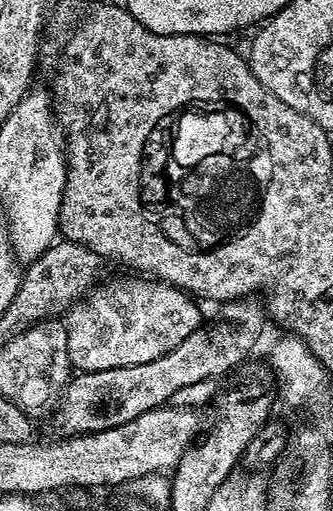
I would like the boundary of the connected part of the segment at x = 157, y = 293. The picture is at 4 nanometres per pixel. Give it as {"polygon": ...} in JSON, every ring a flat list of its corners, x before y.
{"polygon":[[155,278,136,279,140,280,112,280,109,284,101,283,67,309,69,358,73,369,80,372,97,372,154,362,154,358,170,354,174,346,182,346,182,342,186,342,186,338,190,338,194,330,201,328,200,308,195,304,197,301,183,288,175,288,173,284]]}

